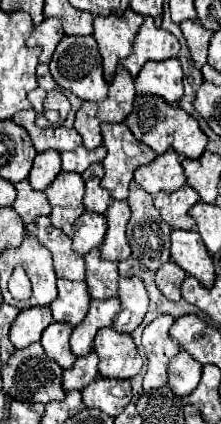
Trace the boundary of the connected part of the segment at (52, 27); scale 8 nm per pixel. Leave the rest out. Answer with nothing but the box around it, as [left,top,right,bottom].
[27,19,63,63]

